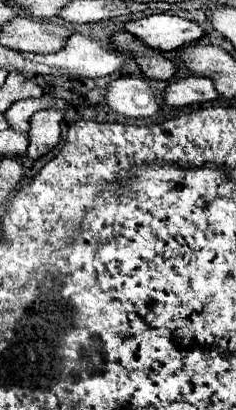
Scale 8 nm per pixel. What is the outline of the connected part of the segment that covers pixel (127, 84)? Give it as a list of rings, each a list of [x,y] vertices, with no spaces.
[[[120,77],[110,81],[104,101],[114,113],[124,117],[152,117],[160,111],[154,91],[138,77]]]

